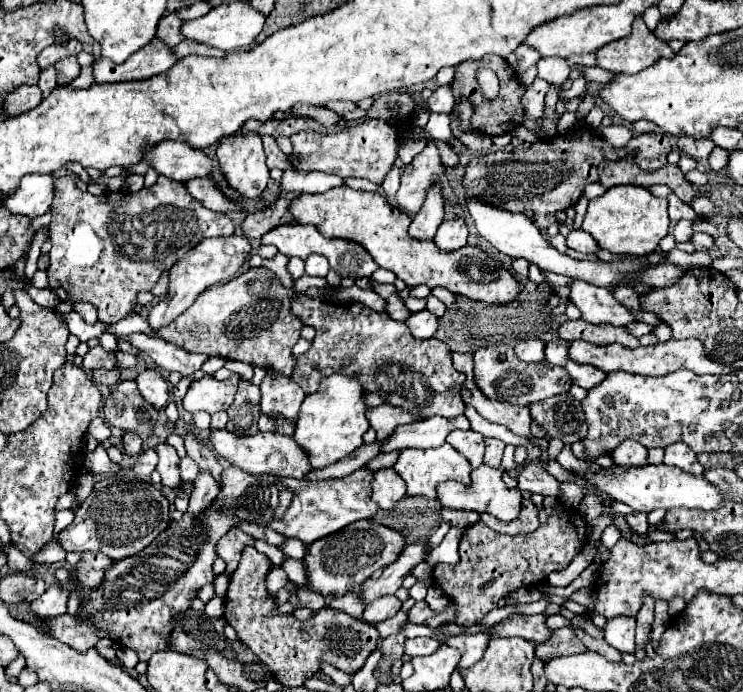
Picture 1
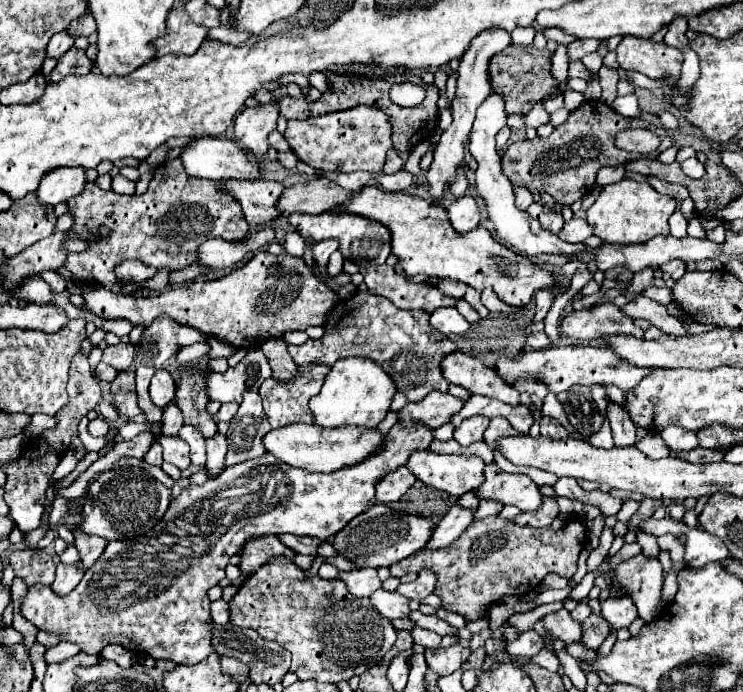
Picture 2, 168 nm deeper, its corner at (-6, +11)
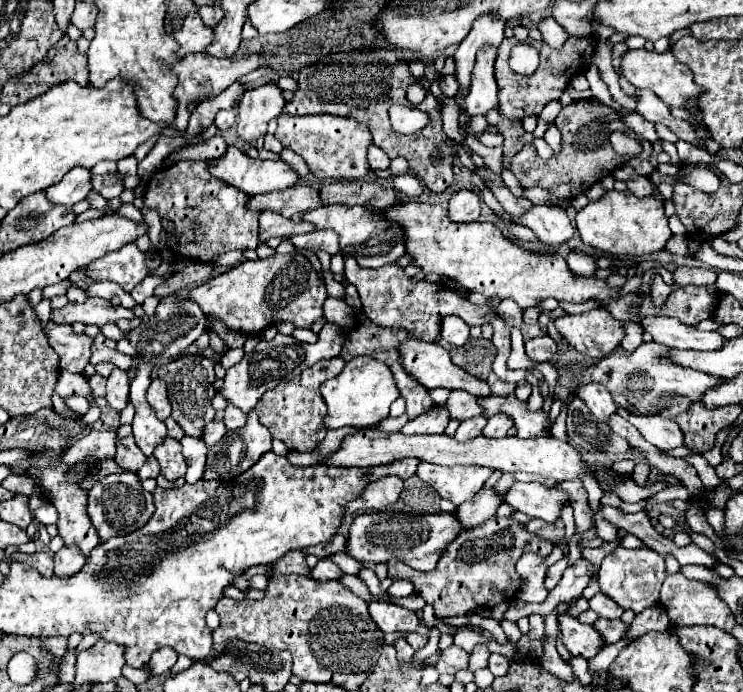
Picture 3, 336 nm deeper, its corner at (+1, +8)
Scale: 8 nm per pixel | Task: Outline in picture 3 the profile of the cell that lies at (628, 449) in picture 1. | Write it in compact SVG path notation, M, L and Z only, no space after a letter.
M588 383L588 385L580 387L576 393L588 405L592 415L596 419L600 419L602 423L608 423L610 415L616 413L616 403L614 403L612 395L600 383Z

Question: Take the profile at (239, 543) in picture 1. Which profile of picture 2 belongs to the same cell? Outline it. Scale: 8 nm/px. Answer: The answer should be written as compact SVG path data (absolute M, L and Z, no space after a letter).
M253 536L249 538L241 552L239 552L239 570L243 576L249 576L249 572L255 572L255 568L259 568L259 564L265 564L271 556L277 556L277 554L283 554L287 556L289 560L293 558L293 550L287 548L285 544L279 542L277 536Z

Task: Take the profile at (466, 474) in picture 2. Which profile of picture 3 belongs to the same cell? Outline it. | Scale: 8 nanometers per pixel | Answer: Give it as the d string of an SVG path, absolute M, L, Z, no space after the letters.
M424 461L418 465L418 477L424 483L432 485L442 499L448 499L456 507L472 499L484 487L490 475L492 471L484 467L464 467L464 465L442 467Z

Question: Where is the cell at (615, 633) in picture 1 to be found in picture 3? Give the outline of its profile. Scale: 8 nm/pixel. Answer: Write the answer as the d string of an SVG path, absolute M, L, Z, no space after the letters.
M600 591L590 599L590 609L596 611L604 619L620 619L624 613L622 607L618 607L608 595L604 595Z

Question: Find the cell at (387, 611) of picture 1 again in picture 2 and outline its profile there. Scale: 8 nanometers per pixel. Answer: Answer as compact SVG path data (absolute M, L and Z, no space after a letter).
M379 588L369 596L369 600L377 608L377 612L389 620L409 616L409 600L399 592L387 592Z

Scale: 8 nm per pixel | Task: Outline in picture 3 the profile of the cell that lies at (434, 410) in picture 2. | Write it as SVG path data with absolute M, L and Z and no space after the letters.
M452 391L450 399L444 405L448 407L448 411L452 411L452 419L458 419L458 421L486 413L484 407L480 407L478 397L466 391Z

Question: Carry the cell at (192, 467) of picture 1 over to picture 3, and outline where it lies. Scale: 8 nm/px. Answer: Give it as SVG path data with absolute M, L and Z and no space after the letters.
M186 435L182 439L182 449L184 449L184 457L188 461L188 471L186 471L184 479L186 479L186 483L196 483L204 475L204 463L206 463L208 447L200 437L188 437Z

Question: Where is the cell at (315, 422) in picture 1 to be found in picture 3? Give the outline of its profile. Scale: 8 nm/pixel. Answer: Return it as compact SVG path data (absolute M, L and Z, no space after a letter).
M354 357L352 361L348 361L338 377L322 383L320 393L328 405L328 417L326 417L328 429L340 429L346 425L352 427L376 425L378 421L388 417L390 405L400 397L388 365L372 357Z

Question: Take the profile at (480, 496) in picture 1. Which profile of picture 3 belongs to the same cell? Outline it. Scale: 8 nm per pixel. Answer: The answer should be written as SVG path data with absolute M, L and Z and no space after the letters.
M516 481L506 493L506 501L516 511L522 511L530 517L554 523L560 517L564 505L570 503L570 497L562 489L550 489L542 483L520 483Z

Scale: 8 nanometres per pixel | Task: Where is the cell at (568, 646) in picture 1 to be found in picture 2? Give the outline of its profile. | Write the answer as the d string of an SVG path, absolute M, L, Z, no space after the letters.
M591 614L587 620L583 620L581 626L583 626L581 644L591 648L591 650L597 650L611 630L607 620L603 620L603 616L595 616L595 614Z

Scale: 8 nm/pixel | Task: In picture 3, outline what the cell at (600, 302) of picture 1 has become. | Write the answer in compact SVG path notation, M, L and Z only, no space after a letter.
M656 317L656 319L642 319L644 329L652 335L656 343L676 349L696 349L696 351L716 351L724 347L724 337L716 331L705 332L684 325L678 319L670 317Z

